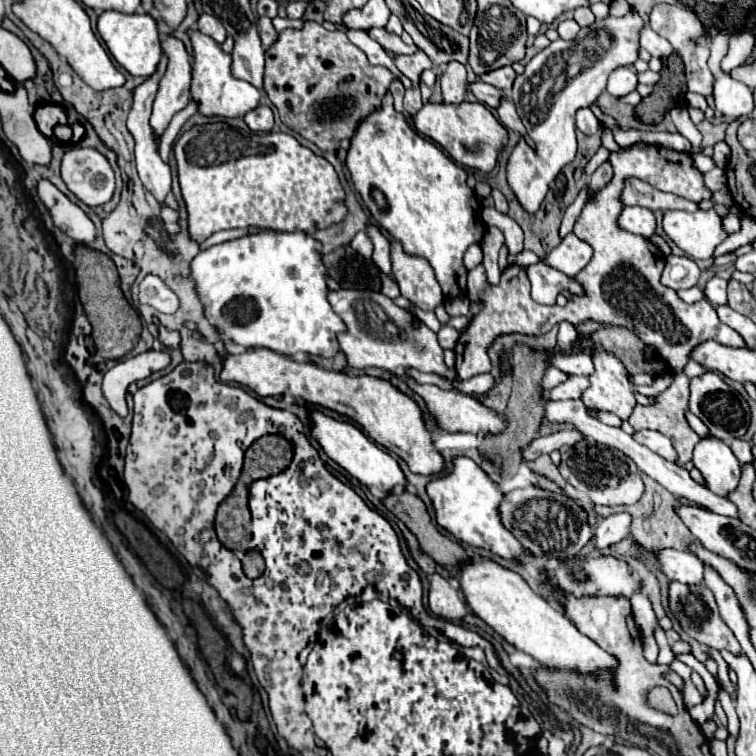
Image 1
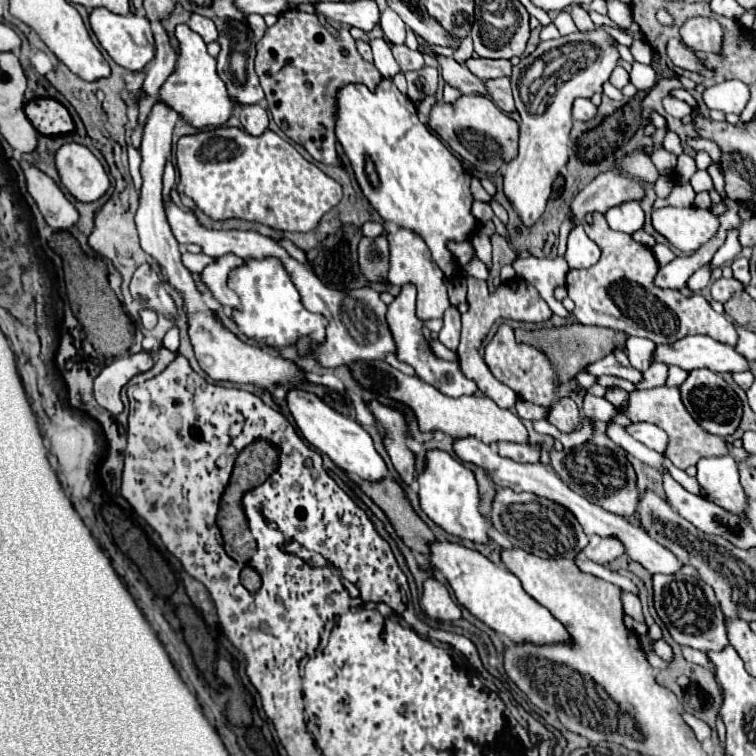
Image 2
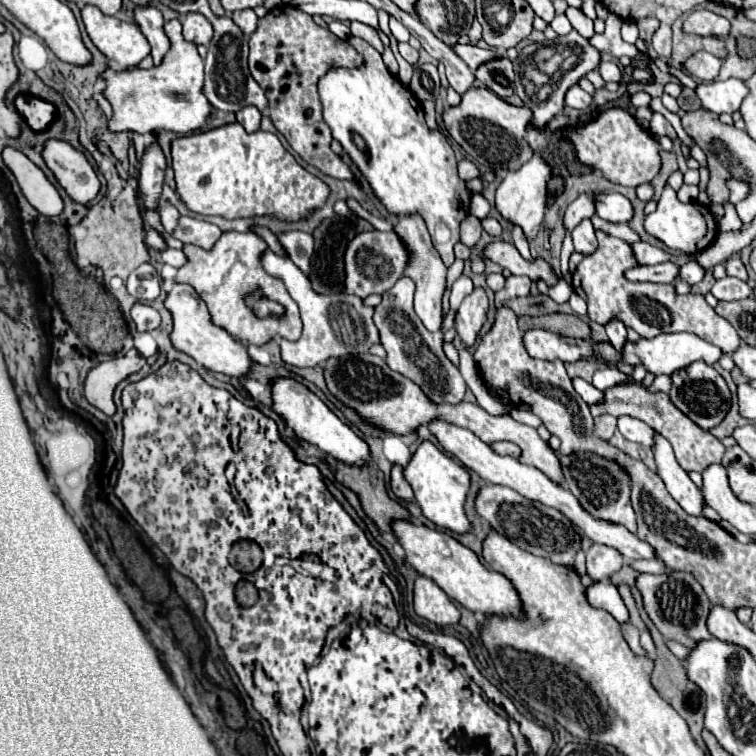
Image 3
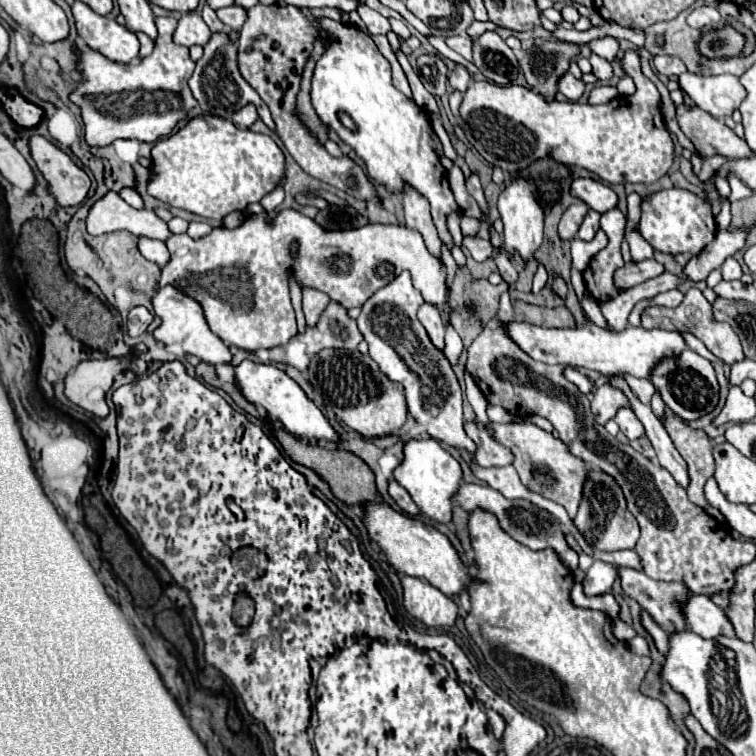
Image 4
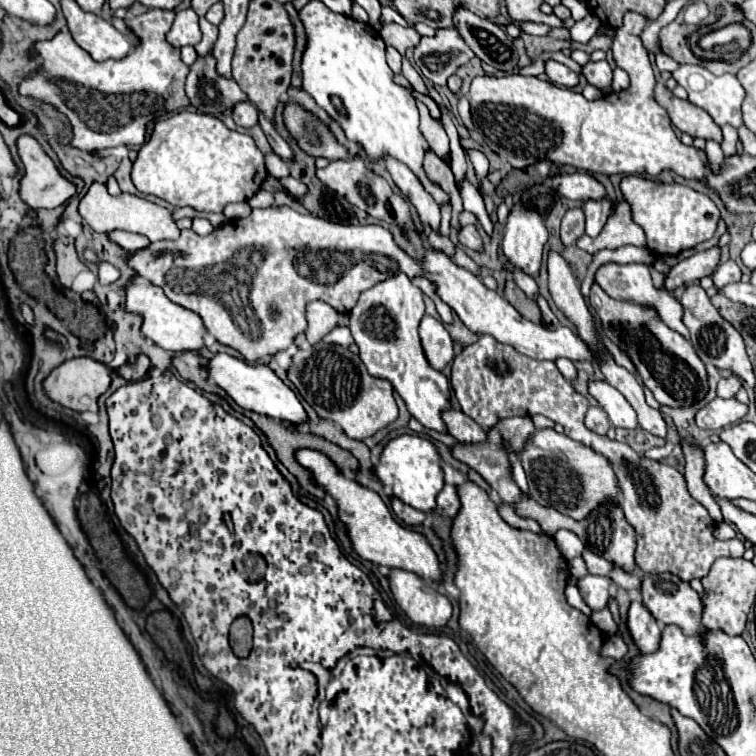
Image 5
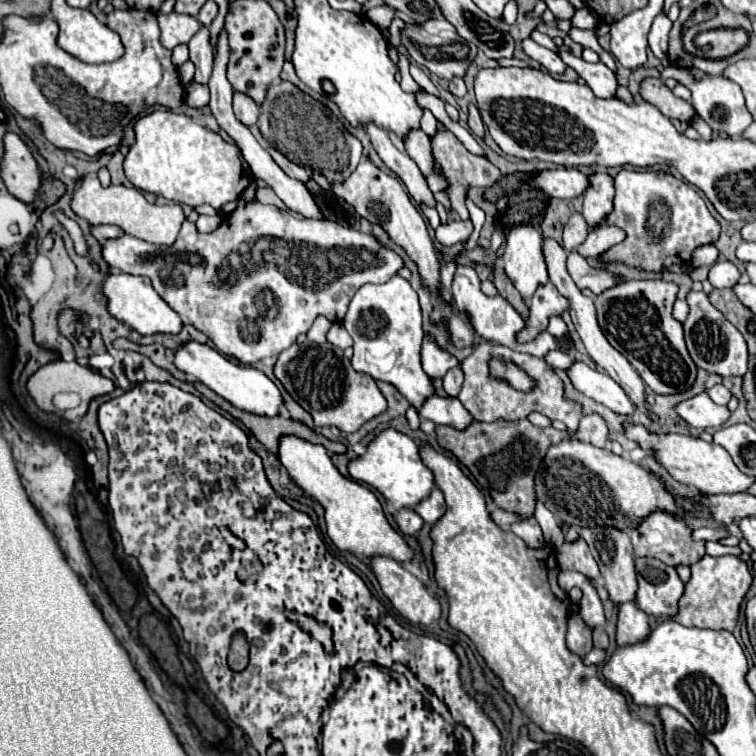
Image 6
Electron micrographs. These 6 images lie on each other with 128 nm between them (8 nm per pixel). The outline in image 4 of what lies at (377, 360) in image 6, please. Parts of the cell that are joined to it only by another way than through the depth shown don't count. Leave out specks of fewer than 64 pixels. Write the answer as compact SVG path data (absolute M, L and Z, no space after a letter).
M400 274L388 286L380 288L364 306L362 314L358 316L358 328L364 332L364 338L370 346L370 356L380 364L382 372L406 388L406 400L410 414L416 422L428 426L428 434L444 442L452 448L466 450L470 456L476 454L476 444L464 432L464 418L462 418L462 390L460 382L442 354L438 350L420 320L416 318L416 310L422 304L420 292L412 286L408 274Z

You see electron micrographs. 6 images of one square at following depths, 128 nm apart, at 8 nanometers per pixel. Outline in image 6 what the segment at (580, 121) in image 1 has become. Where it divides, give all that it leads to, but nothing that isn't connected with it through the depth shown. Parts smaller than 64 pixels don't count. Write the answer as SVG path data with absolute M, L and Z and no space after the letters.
M526 38L526 40L522 42L522 48L524 48L524 52L526 52L532 60L540 62L550 74L564 74L566 64L564 64L552 50L536 44L532 38Z

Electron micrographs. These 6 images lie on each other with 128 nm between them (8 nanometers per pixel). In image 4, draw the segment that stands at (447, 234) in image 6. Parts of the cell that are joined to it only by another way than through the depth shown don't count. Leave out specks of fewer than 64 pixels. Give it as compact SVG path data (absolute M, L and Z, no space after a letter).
M466 236L464 246L470 250L470 254L476 262L484 262L486 258L492 258L492 252L494 252L490 240L482 240L478 236Z

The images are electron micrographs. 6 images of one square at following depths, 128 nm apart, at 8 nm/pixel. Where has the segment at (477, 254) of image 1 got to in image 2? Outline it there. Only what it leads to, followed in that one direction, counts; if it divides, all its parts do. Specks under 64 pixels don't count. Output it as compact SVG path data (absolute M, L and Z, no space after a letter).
M466 240L466 242L460 242L460 244L452 244L452 254L456 256L456 260L458 260L460 266L466 266L474 258L474 248Z

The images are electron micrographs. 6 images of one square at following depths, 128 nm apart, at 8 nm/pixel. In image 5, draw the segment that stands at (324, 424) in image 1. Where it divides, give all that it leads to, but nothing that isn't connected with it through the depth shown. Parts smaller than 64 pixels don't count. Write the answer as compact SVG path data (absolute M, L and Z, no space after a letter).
M214 354L208 358L208 372L210 380L214 380L220 388L224 388L240 408L270 416L280 422L308 424L308 414L296 392L290 386L286 386L266 364L248 364L246 360L228 354Z

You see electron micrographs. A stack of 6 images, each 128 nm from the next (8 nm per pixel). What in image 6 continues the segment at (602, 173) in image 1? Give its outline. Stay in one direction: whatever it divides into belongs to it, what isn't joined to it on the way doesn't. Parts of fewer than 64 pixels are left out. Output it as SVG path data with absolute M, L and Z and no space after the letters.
M572 214L568 224L564 226L564 250L576 250L588 236L588 224L582 214Z

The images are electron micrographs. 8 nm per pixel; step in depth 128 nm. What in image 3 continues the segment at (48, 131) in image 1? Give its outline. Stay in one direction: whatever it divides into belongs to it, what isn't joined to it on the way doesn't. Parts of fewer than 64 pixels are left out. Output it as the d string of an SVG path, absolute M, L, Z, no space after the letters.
M20 94L14 100L14 104L16 104L16 110L22 114L24 122L36 132L46 130L56 120L56 106L32 94Z

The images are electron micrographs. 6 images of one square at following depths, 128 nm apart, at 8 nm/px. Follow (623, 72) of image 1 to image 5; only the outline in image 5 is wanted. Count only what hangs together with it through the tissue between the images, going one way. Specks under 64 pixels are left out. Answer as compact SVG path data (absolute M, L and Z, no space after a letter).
M606 60L600 62L588 62L584 66L584 76L590 84L594 84L596 88L602 90L610 90L610 82L612 82L612 68Z

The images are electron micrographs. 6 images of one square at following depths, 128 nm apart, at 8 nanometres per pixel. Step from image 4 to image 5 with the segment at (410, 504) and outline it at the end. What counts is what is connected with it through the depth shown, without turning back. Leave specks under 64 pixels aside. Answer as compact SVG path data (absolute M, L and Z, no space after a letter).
M392 498L392 510L394 510L394 514L396 514L406 526L418 526L418 524L422 524L424 518L426 518L424 512L420 512L420 510L408 506L408 504L404 504L400 498Z

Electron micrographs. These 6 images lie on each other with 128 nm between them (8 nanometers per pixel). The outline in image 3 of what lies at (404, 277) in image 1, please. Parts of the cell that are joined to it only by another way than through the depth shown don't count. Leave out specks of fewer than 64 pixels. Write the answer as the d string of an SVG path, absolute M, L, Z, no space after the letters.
M404 216L404 218L400 218L398 224L394 226L394 232L398 234L398 238L408 248L408 266L404 270L404 276L412 278L414 284L416 284L414 312L418 314L418 318L422 320L422 324L430 332L438 332L440 326L442 326L440 300L442 300L442 292L444 292L444 284L446 284L446 266L442 264L440 256L436 256L436 248L432 246L432 240L428 236L426 224L424 224L424 220L420 220L420 216Z

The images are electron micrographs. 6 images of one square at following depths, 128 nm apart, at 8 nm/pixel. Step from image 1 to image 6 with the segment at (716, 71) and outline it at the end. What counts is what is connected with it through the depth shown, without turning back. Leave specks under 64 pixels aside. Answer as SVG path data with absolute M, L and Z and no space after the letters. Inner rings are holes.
M668 66L661 72L661 80L664 82L668 78L673 78L686 86L690 92L692 92L692 106L694 110L698 112L700 118L706 120L706 124L714 130L714 132L728 132L732 138L738 138L750 124L752 124L752 116L748 116L748 110L744 108L744 96L742 96L742 90L736 82L728 80L726 76L704 76L700 80L696 80L688 68L678 68L678 66ZM714 110L722 110L724 116L722 118L714 118Z

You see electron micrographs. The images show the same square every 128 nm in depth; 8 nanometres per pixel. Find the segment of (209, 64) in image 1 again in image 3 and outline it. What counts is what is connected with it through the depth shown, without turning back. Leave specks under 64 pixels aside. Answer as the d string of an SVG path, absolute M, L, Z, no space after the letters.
M170 20L164 24L164 30L170 38L170 50L164 56L164 64L150 70L106 70L106 90L104 96L114 108L114 118L108 122L112 132L132 130L140 134L172 130L178 134L188 134L202 130L214 106L204 96L204 58L198 54L196 44L184 40L180 20Z

